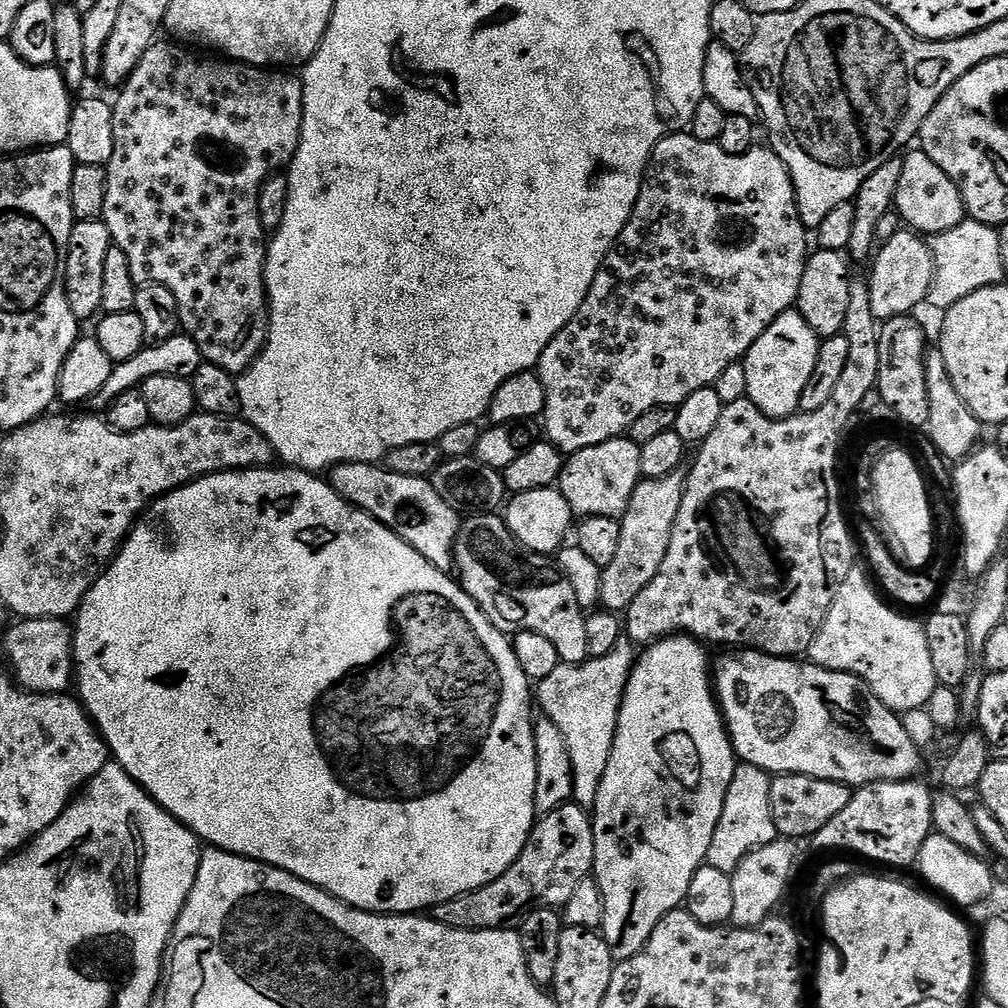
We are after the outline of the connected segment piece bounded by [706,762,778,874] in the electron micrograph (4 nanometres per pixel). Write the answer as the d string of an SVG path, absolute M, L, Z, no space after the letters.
M737 763L730 790L726 790L726 802L722 806L722 818L714 830L714 842L710 842L707 863L714 870L734 873L738 862L755 848L766 846L778 838L774 818L770 814L770 786L772 776L753 764Z

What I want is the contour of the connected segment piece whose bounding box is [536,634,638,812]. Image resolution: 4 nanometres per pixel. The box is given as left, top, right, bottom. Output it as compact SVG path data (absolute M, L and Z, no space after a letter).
M625 634L620 636L609 654L589 657L580 664L562 662L548 678L537 683L539 709L541 706L543 715L558 726L566 739L567 749L570 750L572 781L575 784L572 797L584 811L591 811L595 807L602 775L606 772L613 750L621 698L637 658L636 645Z

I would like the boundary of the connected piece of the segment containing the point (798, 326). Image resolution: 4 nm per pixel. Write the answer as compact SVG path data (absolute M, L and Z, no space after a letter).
M795 310L783 312L775 322L750 346L748 353L744 355L742 365L746 374L747 399L762 410L771 420L785 420L788 416L794 416L800 411L800 399L802 390L806 390L806 382L810 382L810 374L814 374L814 362L818 358L821 337L817 336L810 326L806 326L806 318Z

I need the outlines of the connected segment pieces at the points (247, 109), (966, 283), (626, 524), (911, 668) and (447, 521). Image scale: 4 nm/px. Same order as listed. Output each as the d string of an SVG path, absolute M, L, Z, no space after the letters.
M157 42L150 46L150 50L146 50L146 54L142 54L142 62L138 62L138 66L134 70L134 74L130 74L130 78L119 89L120 97L114 100L112 104L112 113L114 114L114 154L107 164L108 185L106 186L106 206L104 207L104 215L102 217L106 230L110 230L110 238L114 247L122 250L122 254L126 254L126 259L130 261L130 274L134 274L134 282L139 286L142 284L157 284L158 286L166 286L166 290L170 290L170 294L174 294L174 299L178 301L178 314L180 315L181 329L189 336L194 338L194 342L198 342L198 350L202 354L205 362L214 366L222 366L222 370L239 374L245 372L253 362L256 356L264 349L264 343L268 337L268 291L264 289L264 260L268 256L266 247L266 233L262 222L258 218L258 198L262 186L266 182L266 178L270 175L279 173L281 170L287 169L292 163L294 154L300 145L300 131L302 130L302 118L304 117L304 86L299 79L296 80L292 76L287 76L284 70L269 70L267 68L256 68L253 64L241 64L235 60L227 58L212 58L216 60L207 60L204 56L195 56L183 43L171 42L172 44L163 44Z
M966 218L954 226L954 230L946 230L939 236L931 237L930 243L936 277L927 299L929 305L947 310L962 302L962 298L974 294L974 290L1005 283L1006 266L1002 262L1000 233L993 225Z
M683 471L674 474L666 474L666 478L654 478L653 480L641 479L640 485L634 490L634 494L630 498L630 506L620 520L620 529L622 530L622 538L618 542L618 550L614 553L614 558L610 561L610 566L606 566L600 573L600 604L609 612L617 614L627 613L630 602L634 602L634 598L638 598L638 594L642 594L642 590L646 590L646 586L650 586L650 582L654 578L654 574L658 574L658 570L662 566L662 558L666 558L666 550L670 546L670 534L674 530L674 522L678 518L678 506L682 506L682 494L684 493L684 482L686 476Z
M853 570L846 578L846 582L842 582L814 642L808 647L807 659L823 668L835 672L849 672L862 678L870 686L870 690L874 690L876 697L892 712L903 714L919 708L927 709L931 695L937 688L937 682L934 665L930 659L930 646L926 646L926 630L923 623L919 619L916 621L903 616L908 614L885 603L878 595L877 589L870 583L869 577L865 576L860 570Z
M350 462L349 464L338 464L330 472L330 483L334 491L346 501L360 508L367 516L373 516L380 524L390 529L398 538L402 538L426 562L433 564L439 572L451 573L454 568L454 549L456 539L460 533L462 523L461 513L455 512L442 498L438 498L438 490L434 490L431 479L414 478L406 474L394 474L380 464L363 464L362 462Z

